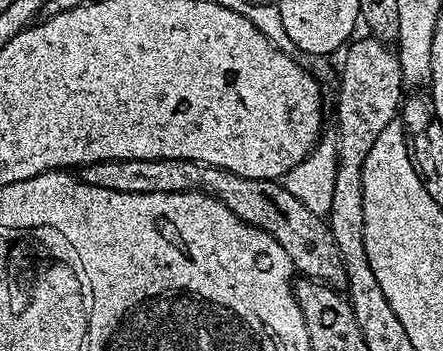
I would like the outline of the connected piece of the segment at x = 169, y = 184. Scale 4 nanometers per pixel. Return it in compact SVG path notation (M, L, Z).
M111 160L92 162L80 167L82 182L95 188L111 188L111 192L131 192L132 194L188 194L196 192L218 198L224 206L231 208L244 222L275 236L283 244L283 252L291 256L293 269L298 275L309 280L340 287L345 279L345 261L341 258L339 244L331 232L328 221L322 215L311 212L304 204L299 204L291 192L280 181L251 180L235 176L218 166L208 166L195 160Z

